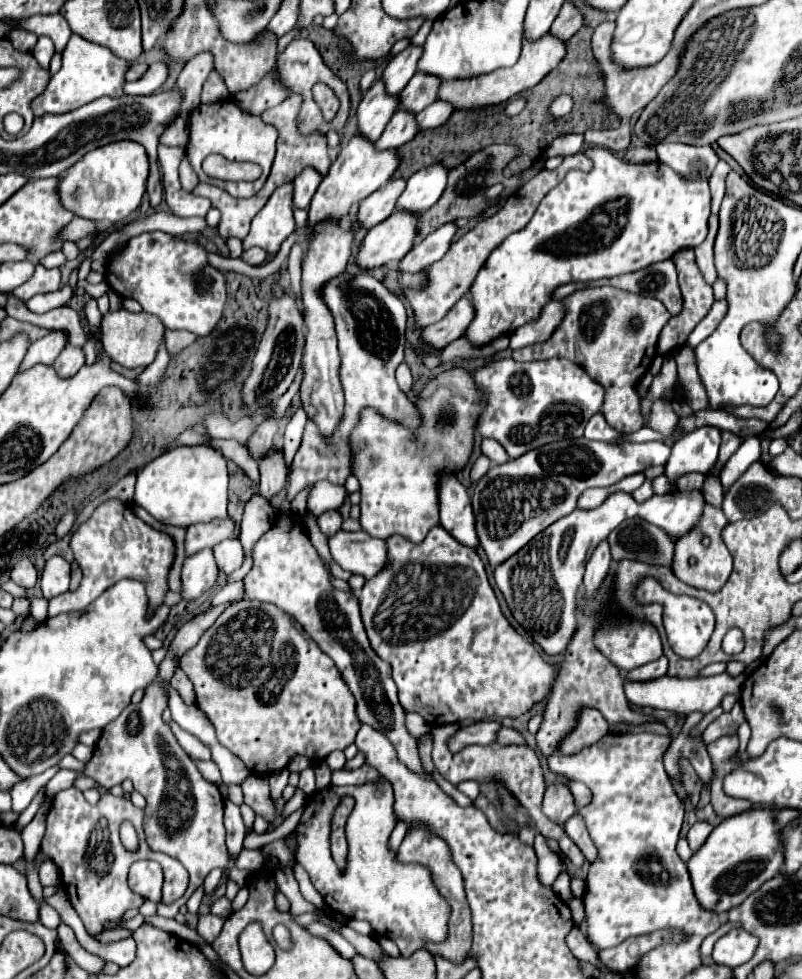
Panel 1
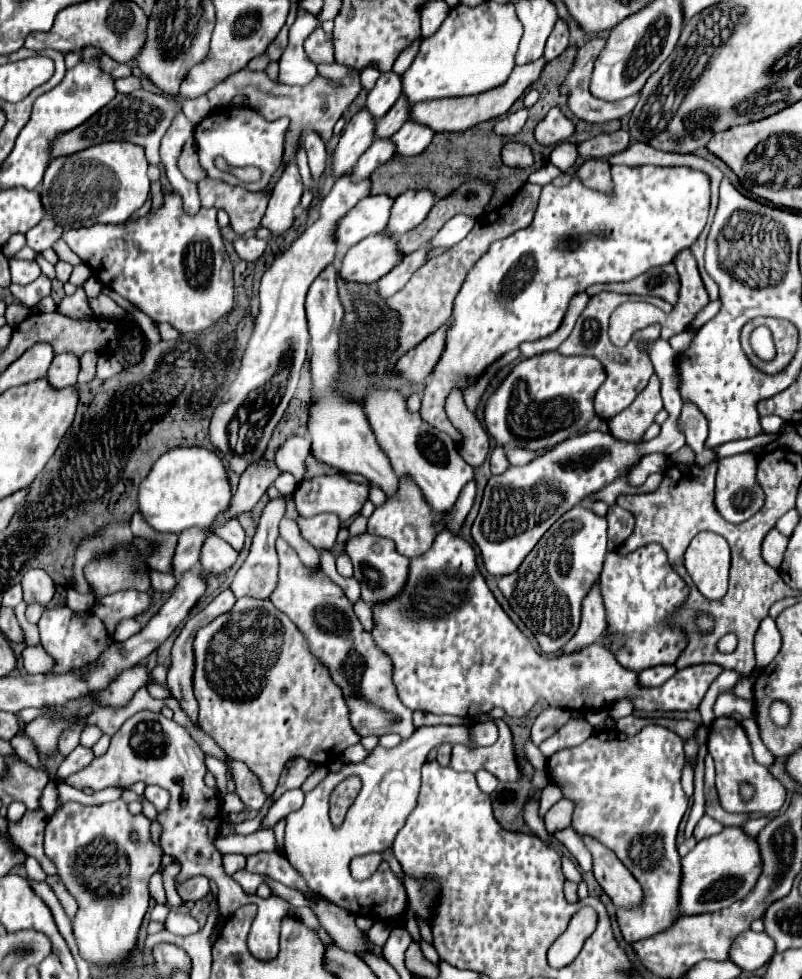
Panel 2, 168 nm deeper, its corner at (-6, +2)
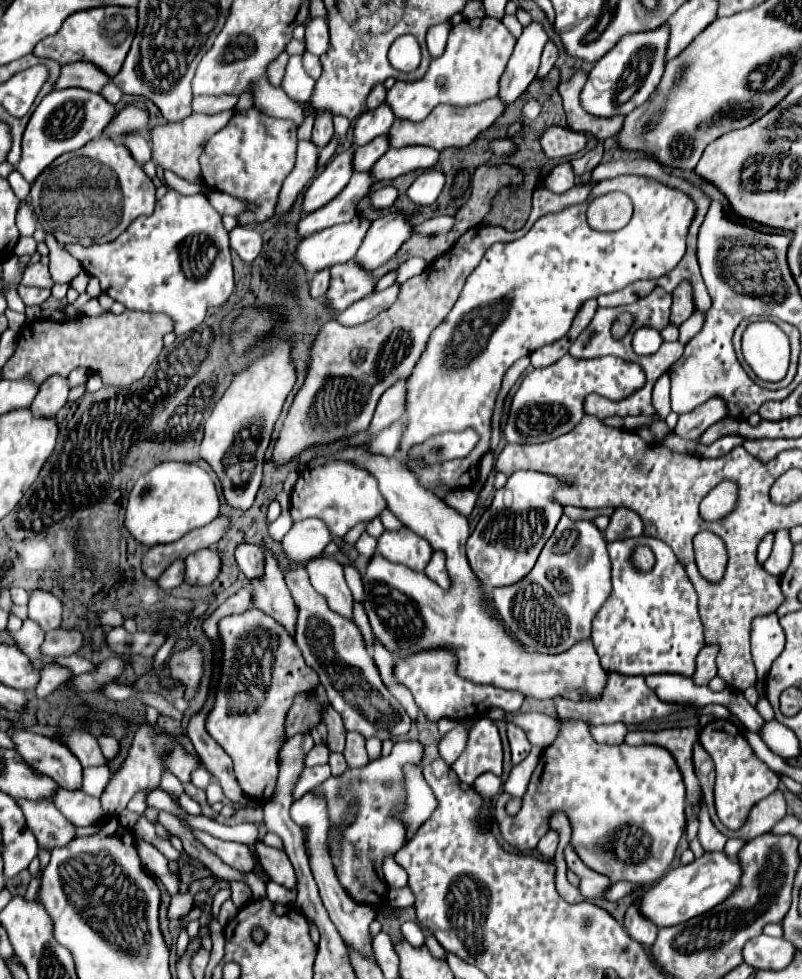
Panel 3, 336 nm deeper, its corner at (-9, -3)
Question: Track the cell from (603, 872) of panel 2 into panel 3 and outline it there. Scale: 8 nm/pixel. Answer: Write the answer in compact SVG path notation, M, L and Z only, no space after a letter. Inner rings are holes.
M635 904L627 910L623 926L625 926L625 932L629 934L629 938L633 938L635 942L643 944L645 948L653 946L653 942L657 938L657 928L653 924L647 924L643 920L643 916L639 916L639 910L635 908Z

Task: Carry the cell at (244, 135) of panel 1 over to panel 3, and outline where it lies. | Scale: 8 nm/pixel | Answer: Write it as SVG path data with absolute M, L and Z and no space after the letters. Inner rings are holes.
M257 108L235 110L229 124L219 130L201 154L201 178L211 190L219 190L247 202L237 224L257 224L275 216L277 196L283 180L295 166L297 154L297 126L293 120L279 120L265 116Z

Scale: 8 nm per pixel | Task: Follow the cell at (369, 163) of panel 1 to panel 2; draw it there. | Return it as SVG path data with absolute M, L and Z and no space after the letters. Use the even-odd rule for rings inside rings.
M346 173L342 177L336 179L334 187L330 189L330 193L320 201L320 211L318 211L318 219L292 243L292 247L280 255L270 269L262 275L262 283L260 283L260 315L256 317L256 325L254 325L254 333L250 337L248 349L244 353L242 359L242 367L240 373L236 377L236 381L232 383L232 387L226 391L226 395L222 397L222 401L218 403L214 415L212 415L212 423L210 423L210 441L216 449L222 451L224 459L228 461L230 469L236 473L242 473L246 469L246 465L250 461L256 461L264 455L268 439L276 427L276 423L280 421L282 413L286 411L298 377L300 377L300 369L306 361L306 353L308 353L308 325L306 325L306 313L304 313L304 297L308 287L312 285L312 281L318 277L318 273L334 263L336 257L336 223L364 197L370 195L372 189L372 181L362 179L358 183L354 183L352 173ZM268 383L268 391L276 389L276 397L268 399L268 407L272 407L272 413L266 421L266 425L262 427L262 435L256 441L256 445L244 449L242 453L236 453L230 445L230 423L232 419L236 419L238 409L244 405L244 401L248 399L248 395L260 387L264 387Z

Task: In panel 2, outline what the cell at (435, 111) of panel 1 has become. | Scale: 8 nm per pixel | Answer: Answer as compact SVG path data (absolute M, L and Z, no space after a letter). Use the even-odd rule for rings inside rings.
M408 121L404 127L392 137L396 141L396 153L400 155L418 155L430 143L434 131L418 121Z

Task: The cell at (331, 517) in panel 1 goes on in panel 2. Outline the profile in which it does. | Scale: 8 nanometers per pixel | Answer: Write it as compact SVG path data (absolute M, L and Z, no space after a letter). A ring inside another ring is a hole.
M324 513L324 515L316 515L312 519L304 519L298 517L296 519L300 533L304 535L304 539L308 539L308 543L312 543L318 549L332 549L336 543L336 535L340 529L340 519L332 513Z

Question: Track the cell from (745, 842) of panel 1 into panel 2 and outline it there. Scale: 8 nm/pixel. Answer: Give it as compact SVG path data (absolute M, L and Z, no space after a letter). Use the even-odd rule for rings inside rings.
M726 827L722 833L698 841L682 859L684 883L680 887L680 911L684 911L684 915L700 915L726 909L754 889L760 873L762 857L756 837L744 833L742 827Z

